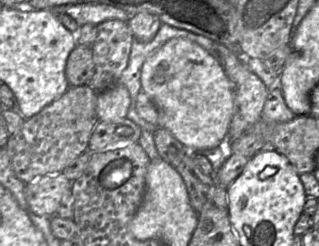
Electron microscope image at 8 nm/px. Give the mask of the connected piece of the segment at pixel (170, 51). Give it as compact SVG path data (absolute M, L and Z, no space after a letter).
M184 38L168 40L152 53L141 70L141 87L158 111L158 125L196 152L227 140L234 111L233 84L222 65L208 51Z

